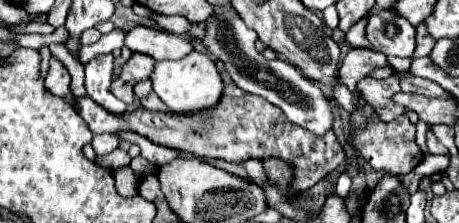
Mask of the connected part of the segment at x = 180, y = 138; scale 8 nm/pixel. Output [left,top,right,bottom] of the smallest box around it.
[74,61,314,175]

